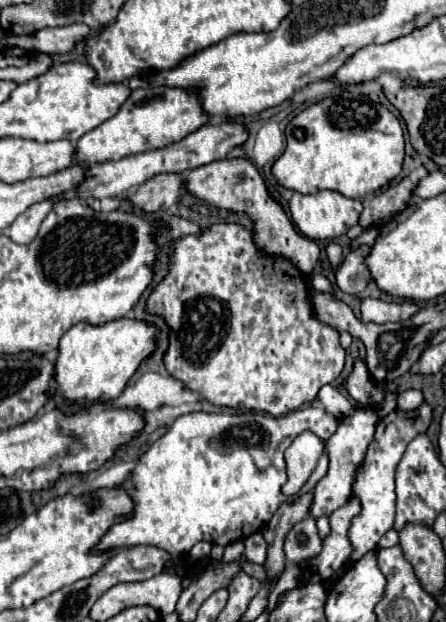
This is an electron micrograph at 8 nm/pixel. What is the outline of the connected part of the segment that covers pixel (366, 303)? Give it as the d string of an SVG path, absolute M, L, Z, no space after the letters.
M362 299L360 315L364 323L388 323L388 321L406 321L418 311L418 305L404 303L384 303L378 299Z

